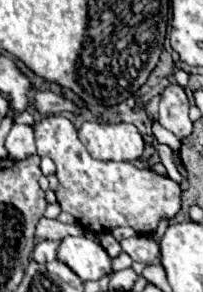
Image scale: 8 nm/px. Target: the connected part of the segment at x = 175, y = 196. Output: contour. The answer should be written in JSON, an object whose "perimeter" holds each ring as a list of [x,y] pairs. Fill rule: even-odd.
{"perimeter":[[[45,116],[33,124],[35,130],[35,142],[37,142],[37,154],[49,156],[57,166],[57,178],[59,186],[55,190],[57,202],[61,210],[75,216],[75,220],[89,232],[103,234],[111,232],[117,226],[131,226],[139,234],[153,234],[157,230],[157,224],[161,218],[173,218],[179,212],[181,206],[181,188],[171,178],[163,178],[155,174],[153,170],[139,170],[131,162],[101,162],[89,156],[87,148],[77,138],[77,130],[65,116]]]}

